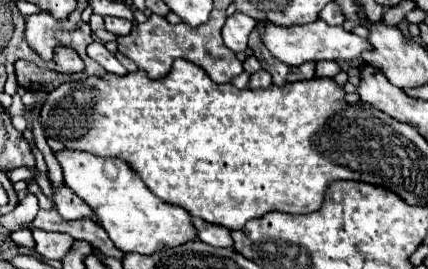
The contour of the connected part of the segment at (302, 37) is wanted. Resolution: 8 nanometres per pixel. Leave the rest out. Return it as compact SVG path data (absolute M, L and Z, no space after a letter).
M318 19L310 25L294 25L292 29L284 29L284 27L276 27L276 25L266 25L266 33L264 33L264 45L268 47L268 51L288 63L288 65L302 65L306 61L322 61L322 59L330 59L330 61L358 61L360 55L364 51L372 51L372 45L354 35L344 31L342 27L330 27L326 21Z

